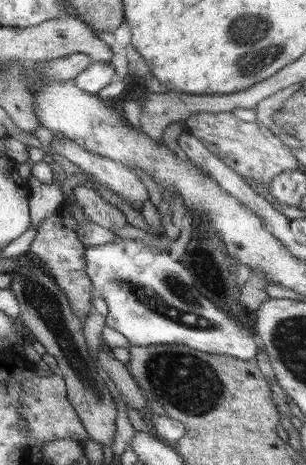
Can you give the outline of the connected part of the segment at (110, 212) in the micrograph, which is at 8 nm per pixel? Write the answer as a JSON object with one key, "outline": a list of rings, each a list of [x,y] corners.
{"outline":[[[85,185],[74,186],[72,193],[74,193],[74,203],[96,225],[110,229],[129,224],[124,213],[106,202],[94,188]]]}

